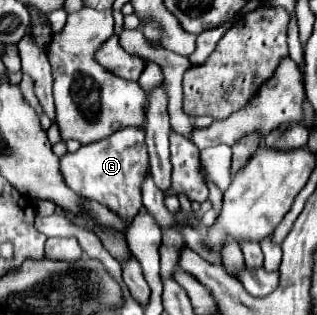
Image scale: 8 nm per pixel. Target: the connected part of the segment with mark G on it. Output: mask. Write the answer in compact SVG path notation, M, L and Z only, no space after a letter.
M127 127L111 137L95 141L91 145L83 145L75 153L67 153L59 159L59 169L69 189L73 189L81 197L95 199L107 207L123 221L131 221L141 203L141 183L149 171L147 145L141 127Z

